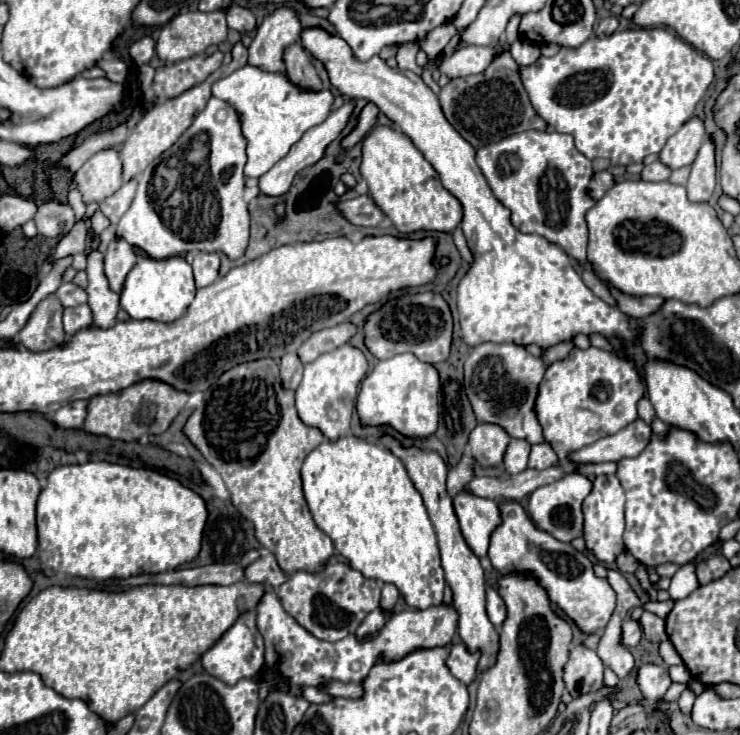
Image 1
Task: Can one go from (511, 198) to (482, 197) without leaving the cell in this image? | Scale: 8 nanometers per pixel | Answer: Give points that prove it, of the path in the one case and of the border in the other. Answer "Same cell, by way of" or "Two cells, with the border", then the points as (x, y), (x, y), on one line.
Two cells, with the border (477, 151), (476, 164), (478, 164), (484, 178), (488, 181), (494, 196), (511, 212), (511, 223), (518, 230), (526, 234), (537, 234), (547, 240)

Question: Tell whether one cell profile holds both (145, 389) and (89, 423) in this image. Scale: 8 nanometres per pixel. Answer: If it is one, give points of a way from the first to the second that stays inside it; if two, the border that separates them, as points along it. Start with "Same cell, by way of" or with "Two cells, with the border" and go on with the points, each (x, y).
Same cell, by way of (134, 389), (122, 406), (108, 423)

